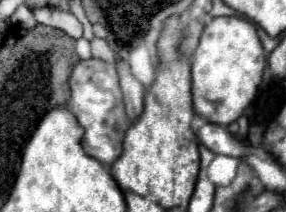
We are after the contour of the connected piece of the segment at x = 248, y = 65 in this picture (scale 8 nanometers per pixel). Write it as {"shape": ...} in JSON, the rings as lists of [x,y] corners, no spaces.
{"shape":[[[214,17],[202,31],[192,57],[192,103],[194,111],[210,123],[230,125],[256,99],[266,53],[256,27],[244,17]]]}

